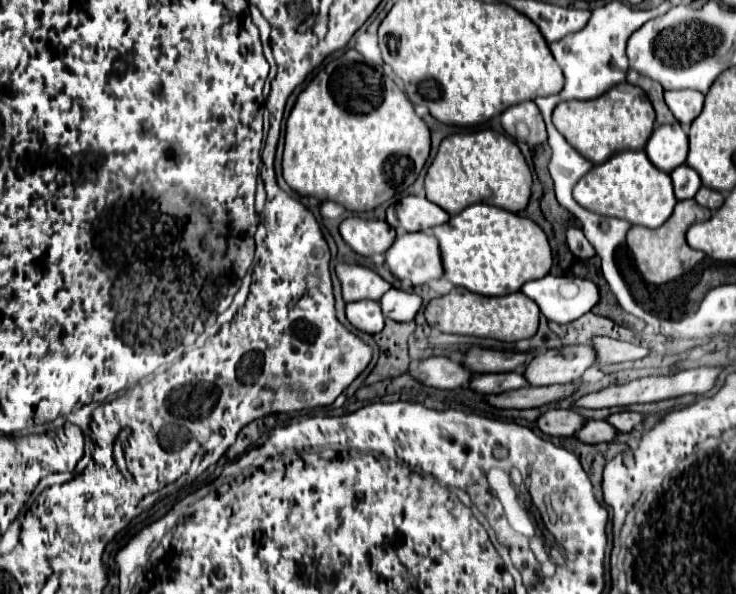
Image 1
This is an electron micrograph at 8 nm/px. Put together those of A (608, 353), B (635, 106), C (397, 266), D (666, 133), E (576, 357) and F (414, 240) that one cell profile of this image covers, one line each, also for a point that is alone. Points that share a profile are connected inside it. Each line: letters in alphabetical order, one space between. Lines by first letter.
A
B
C F
D
E

